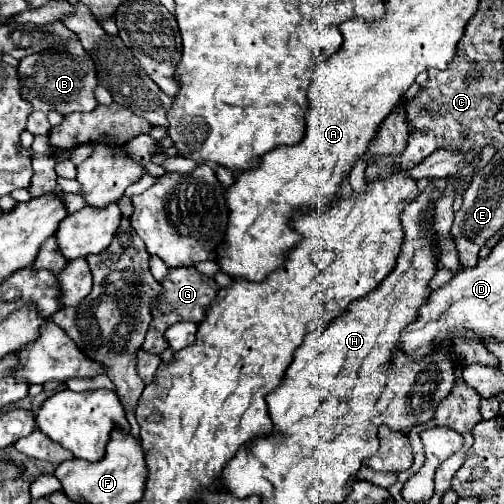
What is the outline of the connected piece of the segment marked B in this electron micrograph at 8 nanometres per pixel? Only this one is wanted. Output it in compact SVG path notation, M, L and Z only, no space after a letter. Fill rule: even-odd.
M72 40L68 48L62 50L44 50L22 58L18 74L22 82L22 96L32 104L32 114L28 116L28 126L26 126L26 130L32 134L50 132L52 126L46 118L50 110L58 110L60 114L66 116L70 112L92 112L98 106L92 92L98 86L96 68L92 58L86 54L86 50L78 40Z

